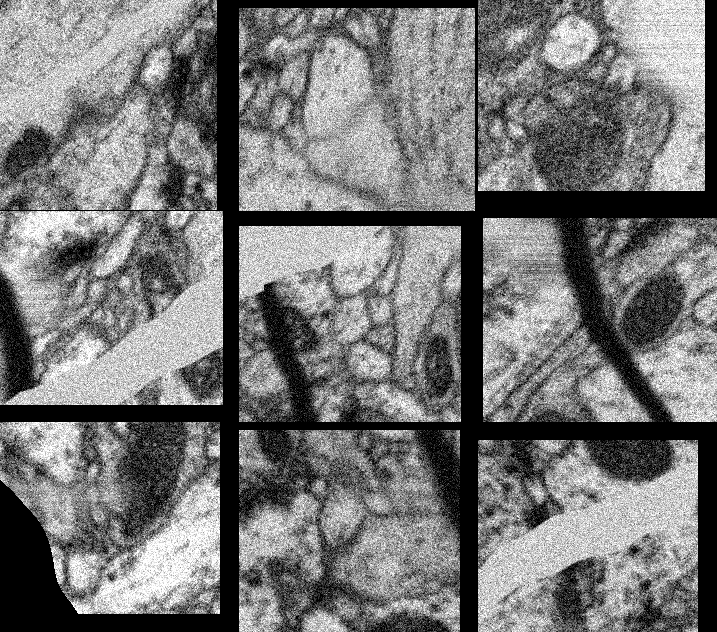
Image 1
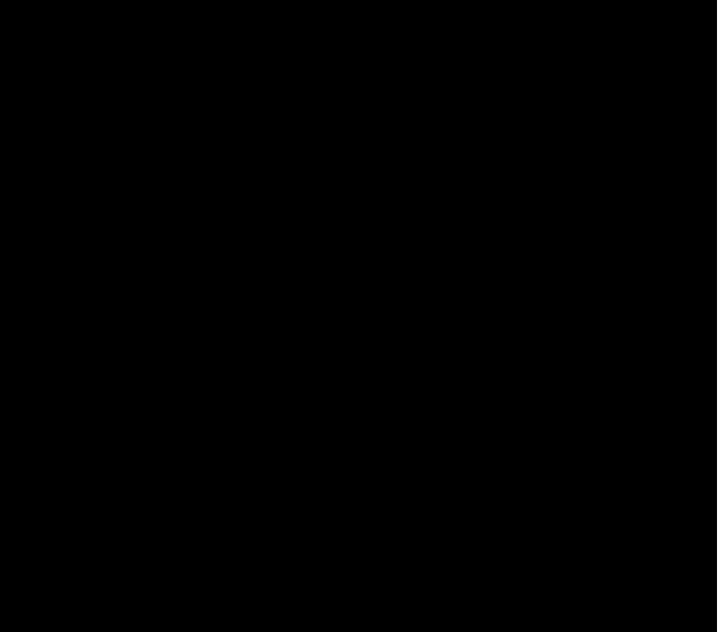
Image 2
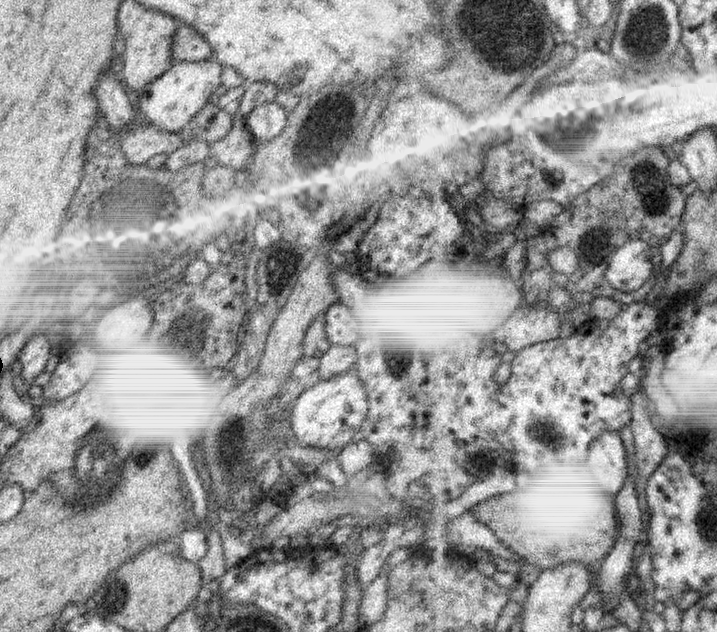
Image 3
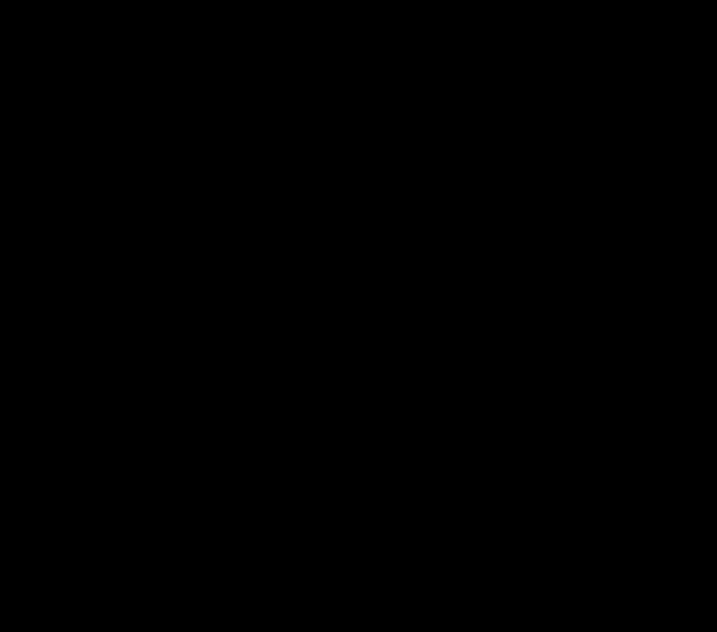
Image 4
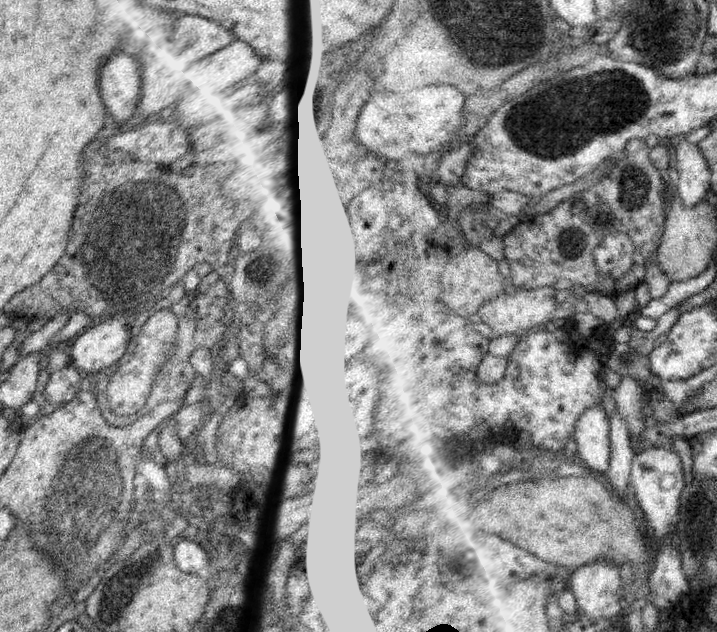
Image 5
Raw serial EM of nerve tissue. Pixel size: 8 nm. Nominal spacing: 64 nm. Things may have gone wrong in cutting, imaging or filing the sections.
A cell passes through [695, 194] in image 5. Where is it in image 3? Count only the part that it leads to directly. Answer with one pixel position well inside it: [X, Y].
[704, 154]

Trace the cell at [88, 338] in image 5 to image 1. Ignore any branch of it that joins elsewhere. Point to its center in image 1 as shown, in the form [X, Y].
[571, 40]

